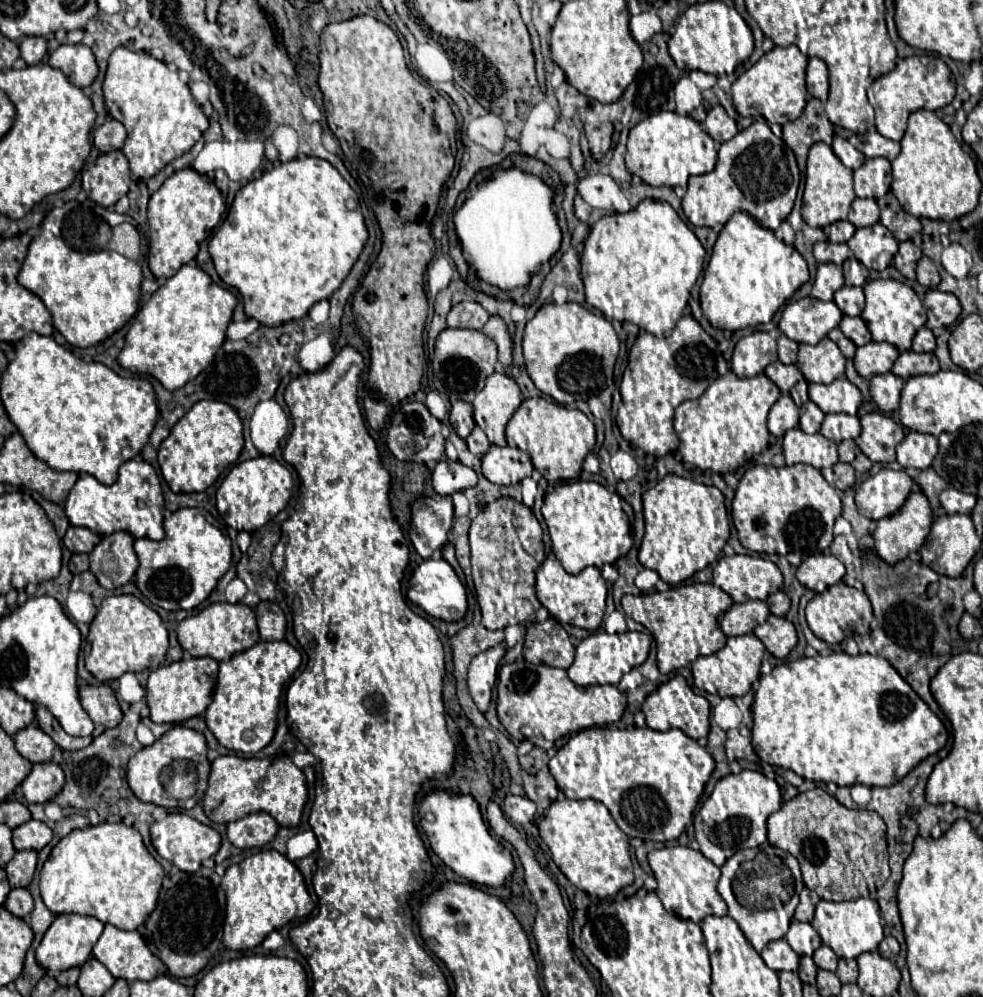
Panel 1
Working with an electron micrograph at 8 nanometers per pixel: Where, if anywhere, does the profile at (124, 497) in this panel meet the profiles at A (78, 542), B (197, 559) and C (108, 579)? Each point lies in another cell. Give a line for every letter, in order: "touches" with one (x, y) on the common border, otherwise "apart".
A: touches (87, 528)
B: touches (152, 538)
C: touches (120, 530)

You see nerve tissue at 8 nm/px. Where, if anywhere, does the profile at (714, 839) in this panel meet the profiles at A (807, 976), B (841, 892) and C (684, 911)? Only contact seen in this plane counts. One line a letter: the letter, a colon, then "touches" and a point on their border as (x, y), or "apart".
A: apart
B: touches (767, 819)
C: touches (707, 857)

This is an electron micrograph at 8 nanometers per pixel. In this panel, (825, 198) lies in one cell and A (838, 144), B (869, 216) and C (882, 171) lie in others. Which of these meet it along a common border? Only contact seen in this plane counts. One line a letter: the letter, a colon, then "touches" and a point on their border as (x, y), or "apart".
A: touches (839, 159)
B: touches (849, 207)
C: touches (852, 185)

